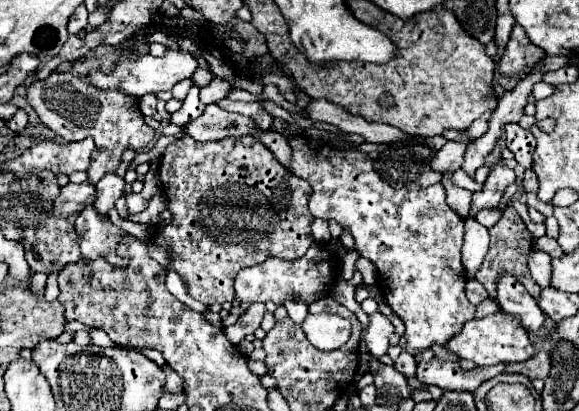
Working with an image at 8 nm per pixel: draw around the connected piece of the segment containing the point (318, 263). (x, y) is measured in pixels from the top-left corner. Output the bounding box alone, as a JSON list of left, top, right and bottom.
[235,243,337,305]

